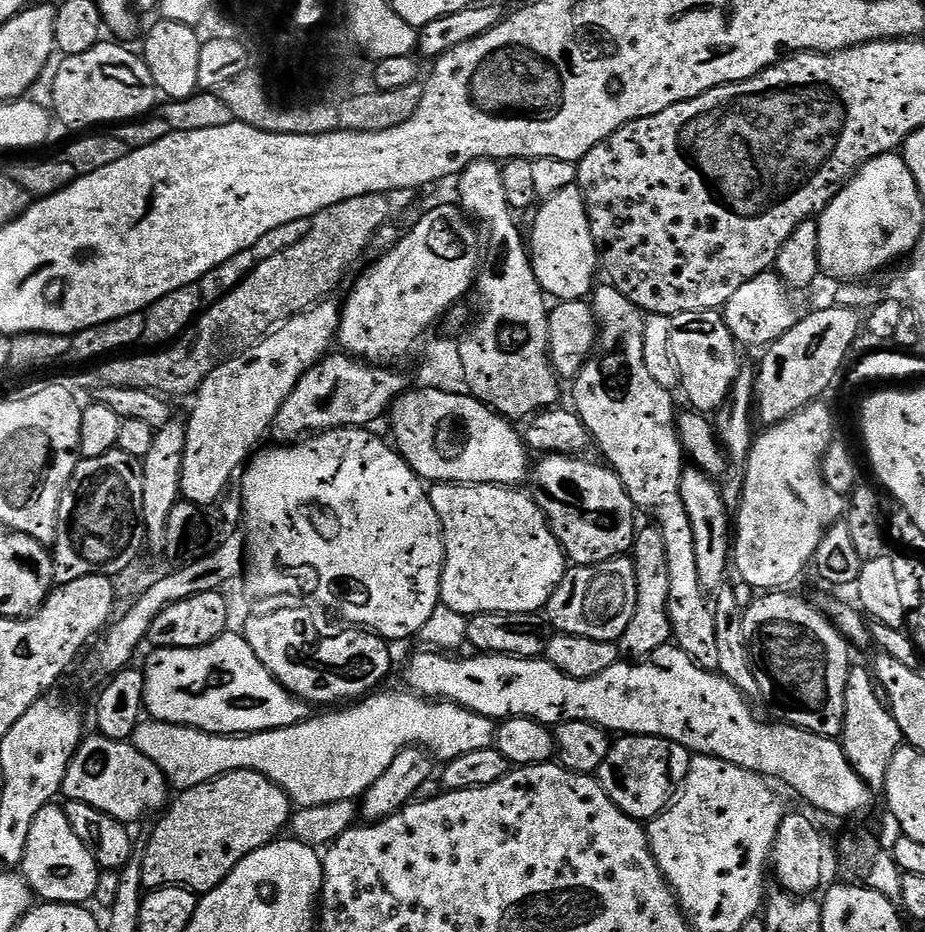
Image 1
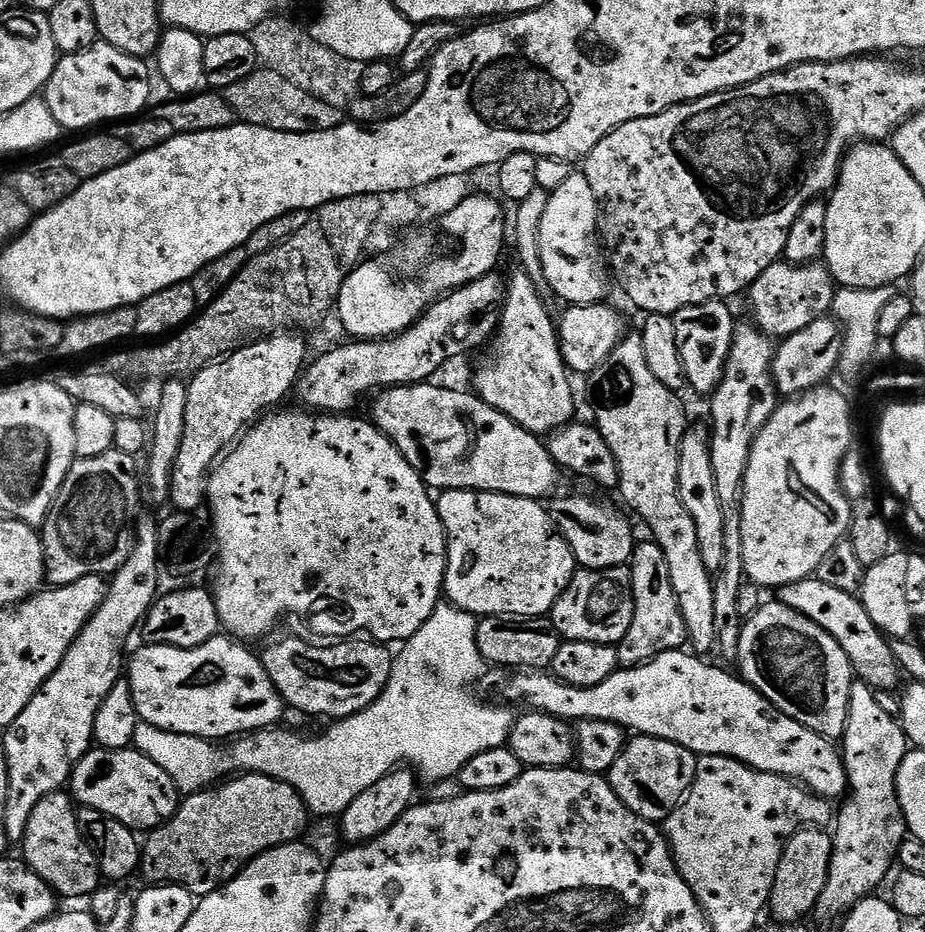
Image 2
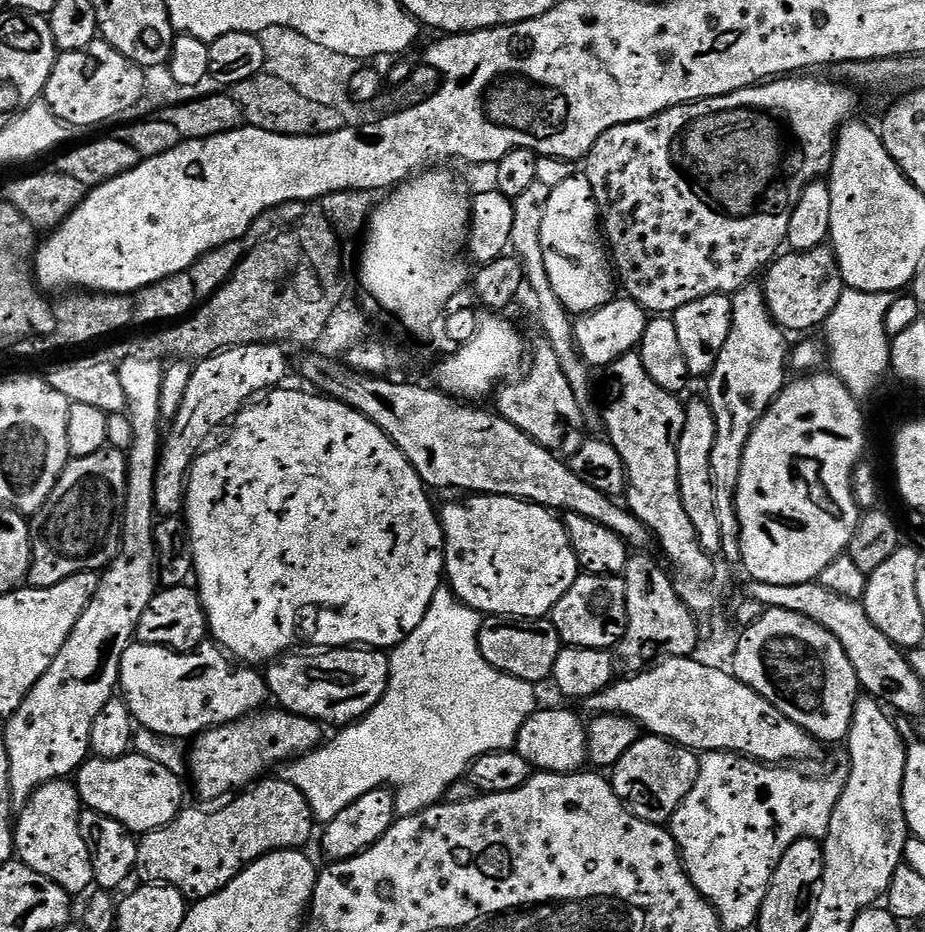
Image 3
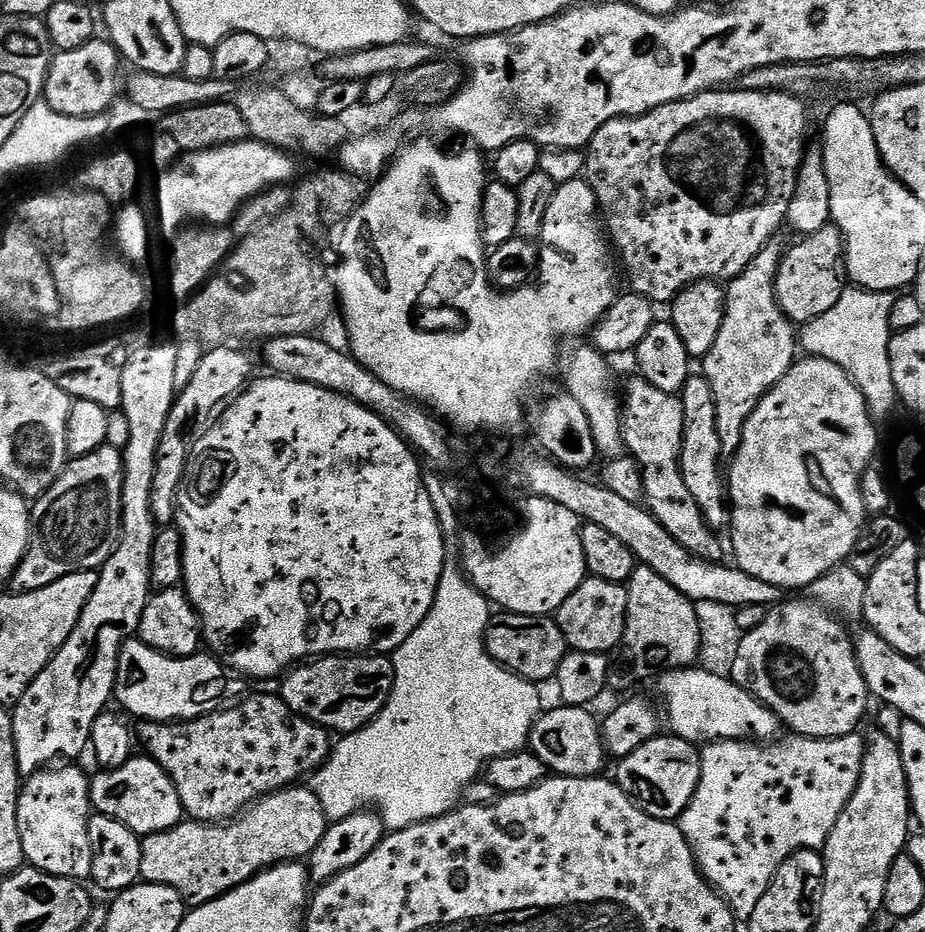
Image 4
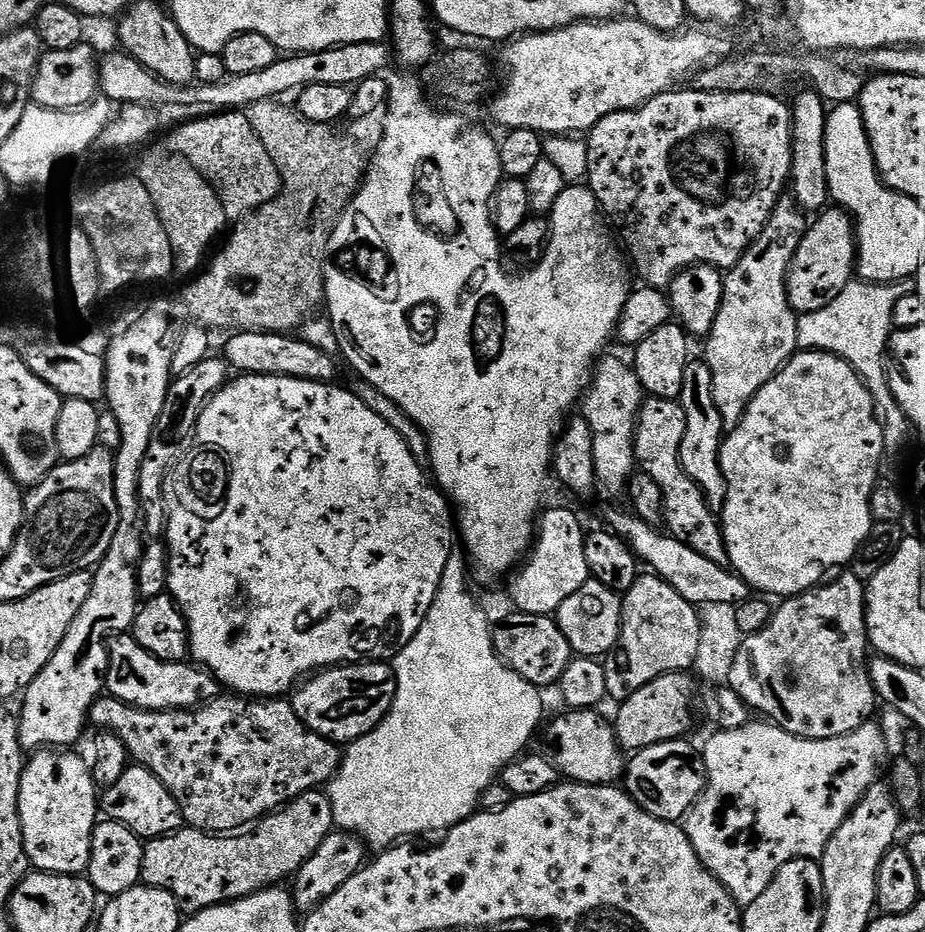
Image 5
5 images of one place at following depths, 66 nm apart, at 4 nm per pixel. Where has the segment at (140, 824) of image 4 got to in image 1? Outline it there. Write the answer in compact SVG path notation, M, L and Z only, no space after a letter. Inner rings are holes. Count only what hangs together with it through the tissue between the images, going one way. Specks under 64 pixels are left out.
M99 734L85 735L84 739L80 741L80 748L74 754L74 758L66 770L62 792L68 800L86 802L129 826L135 825L135 820L140 820L143 816L150 815L151 812L159 813L170 800L168 780L162 774L162 770L158 770L158 766L154 766L154 762L150 762L150 758L146 758L146 754L142 754L131 742L111 740Z

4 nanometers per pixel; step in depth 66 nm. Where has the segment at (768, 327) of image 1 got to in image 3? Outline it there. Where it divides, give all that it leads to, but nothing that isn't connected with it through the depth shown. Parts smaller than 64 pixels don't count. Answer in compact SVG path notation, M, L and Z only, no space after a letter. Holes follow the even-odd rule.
M828 246L777 255L763 273L762 287L772 319L788 334L808 334L811 328L819 329L846 290L836 256Z

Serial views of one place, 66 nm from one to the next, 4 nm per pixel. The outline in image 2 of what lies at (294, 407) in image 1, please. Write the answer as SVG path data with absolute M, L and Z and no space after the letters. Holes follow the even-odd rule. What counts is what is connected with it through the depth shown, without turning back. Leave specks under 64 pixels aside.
M499 271L491 272L489 276L483 276L481 280L472 280L469 282L469 284L464 285L464 287L456 289L455 292L449 292L441 296L440 299L437 300L436 303L433 304L432 307L429 308L428 311L425 312L424 315L421 316L411 328L408 328L404 332L399 332L399 334L394 337L386 340L356 340L355 342L341 342L336 348L330 350L329 353L315 357L315 359L313 359L311 363L307 365L306 371L303 373L303 375L301 375L294 389L295 395L300 395L300 400L302 403L304 403L301 405L303 405L305 409L315 410L320 414L348 414L355 409L352 407L354 407L355 404L367 394L367 392L373 391L372 393L375 393L377 390L383 390L386 388L401 388L407 384L422 384L431 381L433 377L435 377L435 374L439 368L442 367L442 365L446 363L448 359L452 359L454 357L467 357L469 355L468 352L474 351L475 348L480 347L482 344L486 343L487 340L489 343L489 341L493 339L494 333L498 328L496 319L500 315L501 308L504 307L504 298L506 295L506 280L503 275L501 277L500 275L501 273Z

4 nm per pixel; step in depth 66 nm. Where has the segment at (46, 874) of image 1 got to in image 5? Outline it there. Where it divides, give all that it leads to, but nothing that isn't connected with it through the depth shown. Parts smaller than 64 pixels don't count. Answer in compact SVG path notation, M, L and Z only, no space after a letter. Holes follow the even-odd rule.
M36 750L27 757L20 779L18 810L24 849L29 865L38 872L53 872L59 876L87 873L92 835L98 823L98 786L92 777L87 759L75 756L72 750Z

